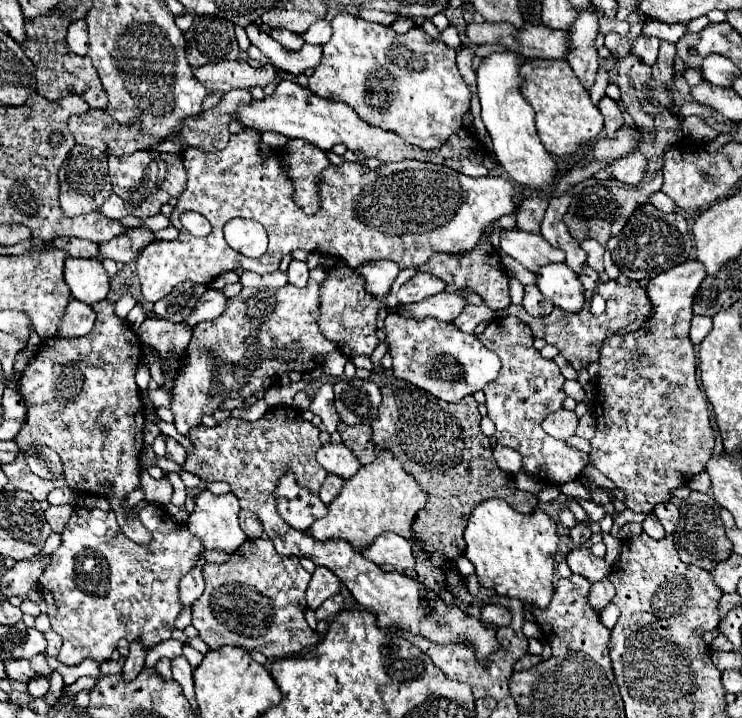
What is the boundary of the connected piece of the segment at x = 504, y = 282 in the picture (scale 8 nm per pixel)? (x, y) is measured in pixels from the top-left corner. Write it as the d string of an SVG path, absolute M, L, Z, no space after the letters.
M489 232L483 234L483 238L479 240L477 248L473 248L471 252L461 252L461 254L443 254L441 252L441 254L435 254L419 270L427 272L427 274L433 274L433 276L441 278L447 284L455 284L459 290L473 288L485 300L485 304L489 308L493 308L493 310L505 310L511 304L511 298L509 298L509 276L505 274L505 268L501 264L501 258L499 258L497 250L489 242Z

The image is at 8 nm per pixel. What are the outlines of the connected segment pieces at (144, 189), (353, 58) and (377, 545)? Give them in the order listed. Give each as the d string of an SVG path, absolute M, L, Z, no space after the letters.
M137 150L127 156L109 156L109 176L113 182L113 192L125 202L127 212L139 218L159 214L163 204L177 198L187 188L181 156L157 150Z
M341 12L333 18L333 36L323 46L323 58L313 76L309 76L307 88L325 100L345 102L355 108L357 116L367 124L391 130L423 150L441 148L447 138L461 128L471 98L471 92L457 70L453 48L447 48L441 40L433 40L421 26L411 28L407 34L397 34L391 26L371 24L349 12Z
M397 534L379 536L369 548L363 550L363 556L375 564L389 564L399 572L415 568L415 556L411 544Z

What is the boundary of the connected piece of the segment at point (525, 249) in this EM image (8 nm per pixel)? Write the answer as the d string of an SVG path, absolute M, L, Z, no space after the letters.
M523 230L501 232L501 248L533 274L545 264L565 260L565 252L553 248L541 234L529 234Z

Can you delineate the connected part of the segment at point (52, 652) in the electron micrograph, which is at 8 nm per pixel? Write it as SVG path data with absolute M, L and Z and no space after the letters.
M53 630L45 632L43 636L45 636L45 640L47 640L47 650L45 650L45 654L47 654L47 656L57 656L57 654L59 654L59 648L61 648L59 636L57 636Z

